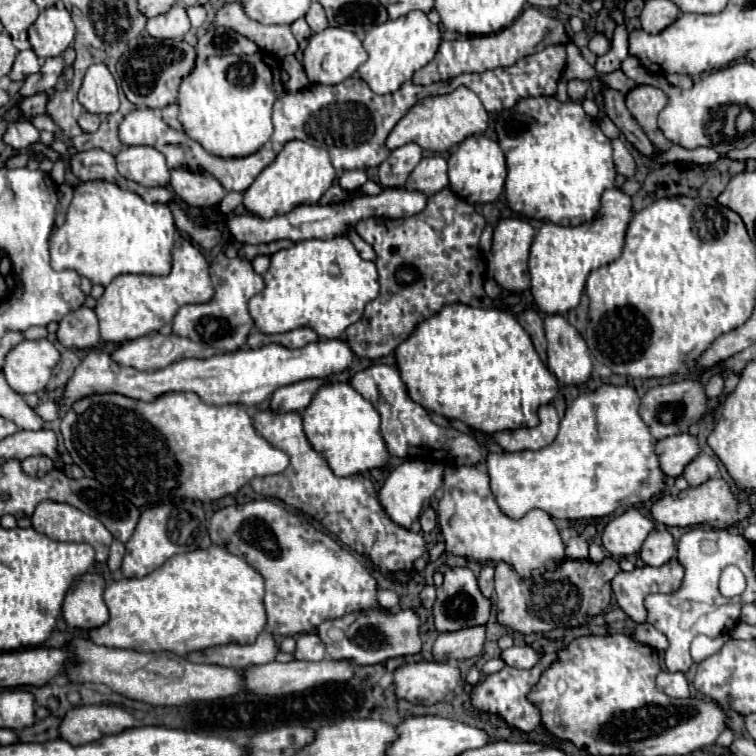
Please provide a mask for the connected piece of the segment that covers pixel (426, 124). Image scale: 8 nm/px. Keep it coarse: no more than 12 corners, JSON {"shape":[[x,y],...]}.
{"shape":[[466,87],[416,103],[388,149],[446,153],[484,133],[488,113]]}

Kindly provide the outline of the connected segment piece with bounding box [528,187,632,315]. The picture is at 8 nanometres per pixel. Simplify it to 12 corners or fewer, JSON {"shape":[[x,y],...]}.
{"shape":[[602,193],[588,223],[544,223],[530,247],[540,311],[580,303],[592,269],[624,247],[632,199]]}

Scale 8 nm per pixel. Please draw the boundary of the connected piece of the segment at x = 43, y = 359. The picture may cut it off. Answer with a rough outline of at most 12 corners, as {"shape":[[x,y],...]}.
{"shape":[[24,339],[2,371],[22,395],[44,391],[60,353],[48,339]]}

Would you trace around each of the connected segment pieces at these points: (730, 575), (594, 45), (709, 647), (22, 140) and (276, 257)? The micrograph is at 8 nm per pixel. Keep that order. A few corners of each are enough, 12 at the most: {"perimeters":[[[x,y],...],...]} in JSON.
{"perimeters":[[[726,567],[720,593],[736,597],[744,591],[744,575],[738,567]],[[604,33],[590,39],[588,49],[604,55],[610,49],[610,39]],[[696,635],[690,647],[694,663],[714,655],[730,637]],[[32,123],[8,125],[2,141],[26,149],[40,141],[40,131]],[[344,235],[274,253],[250,299],[266,335],[342,337],[380,289]]]}

